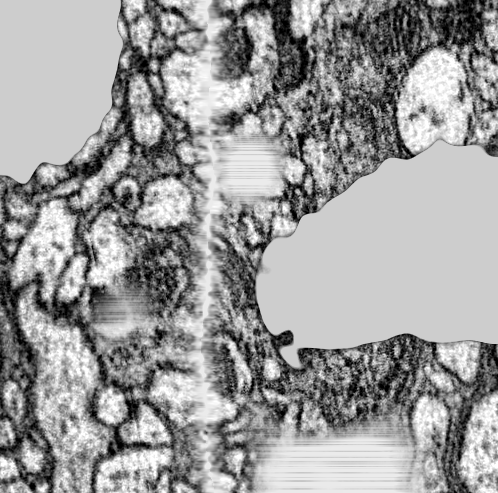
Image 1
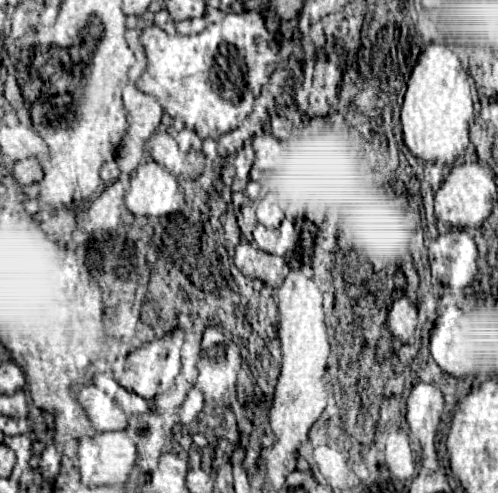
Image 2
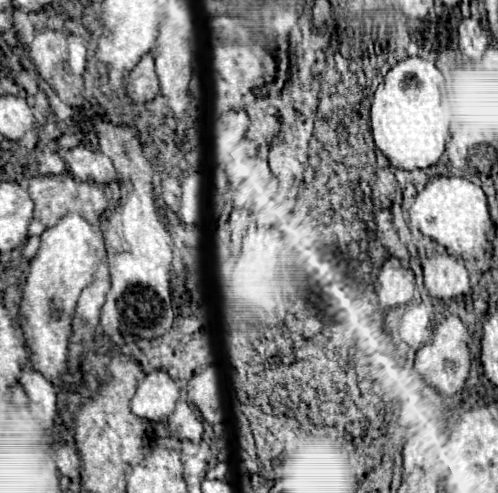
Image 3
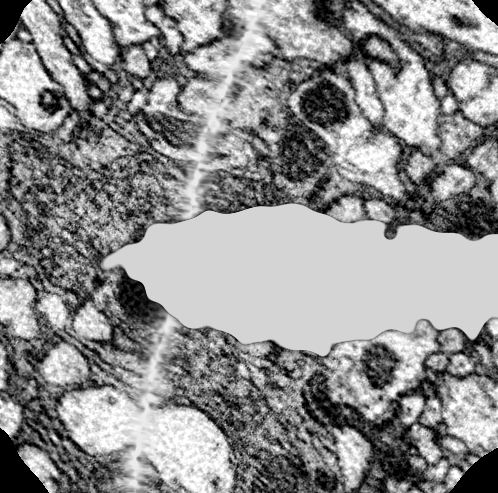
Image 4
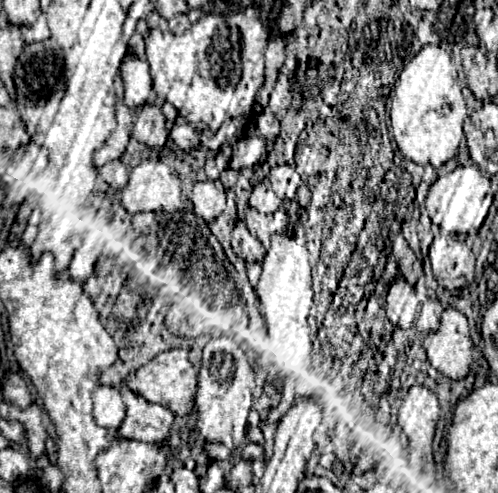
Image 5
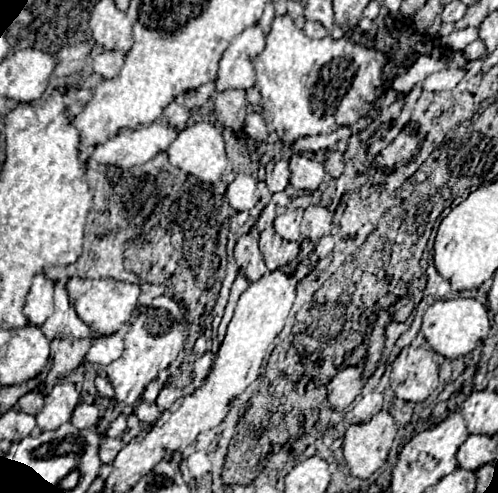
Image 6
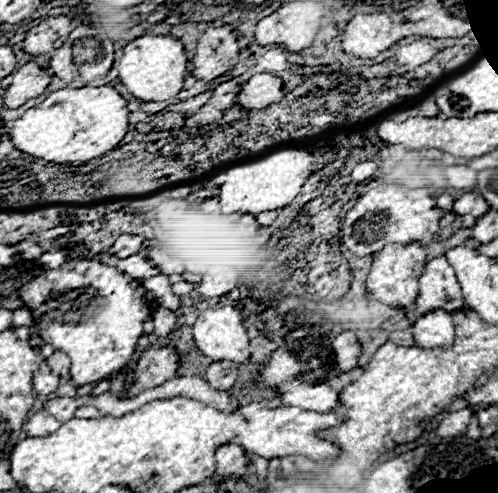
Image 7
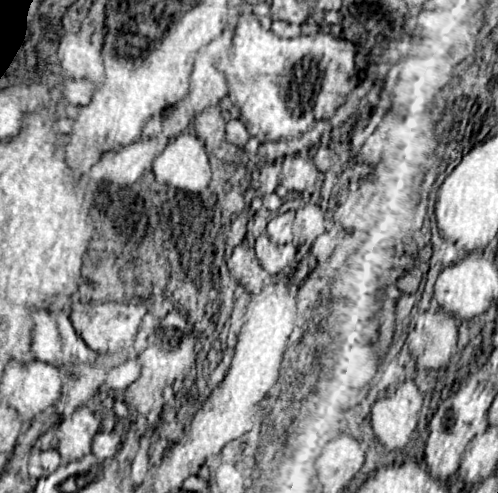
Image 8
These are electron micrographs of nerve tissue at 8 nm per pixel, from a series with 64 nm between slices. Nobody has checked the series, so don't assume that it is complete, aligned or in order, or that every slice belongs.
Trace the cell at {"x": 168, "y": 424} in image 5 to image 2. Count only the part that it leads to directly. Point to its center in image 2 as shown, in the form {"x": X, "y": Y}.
{"x": 130, "y": 404}

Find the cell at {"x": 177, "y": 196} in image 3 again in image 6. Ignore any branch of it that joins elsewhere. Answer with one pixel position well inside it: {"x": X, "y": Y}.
{"x": 177, "y": 116}

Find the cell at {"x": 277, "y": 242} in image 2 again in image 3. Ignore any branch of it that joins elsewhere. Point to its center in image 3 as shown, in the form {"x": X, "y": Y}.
{"x": 242, "y": 221}

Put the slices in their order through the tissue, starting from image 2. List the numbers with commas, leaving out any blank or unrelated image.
2, 8, 6, 5, 7, 1, 4, 3

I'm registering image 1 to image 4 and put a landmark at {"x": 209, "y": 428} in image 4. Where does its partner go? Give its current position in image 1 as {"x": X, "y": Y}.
{"x": 403, "y": 116}

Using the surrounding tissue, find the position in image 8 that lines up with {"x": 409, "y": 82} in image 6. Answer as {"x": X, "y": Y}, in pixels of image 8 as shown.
{"x": 383, "y": 69}

